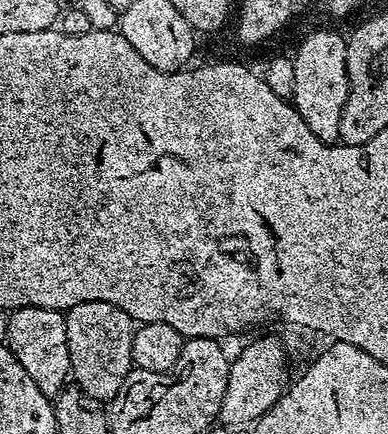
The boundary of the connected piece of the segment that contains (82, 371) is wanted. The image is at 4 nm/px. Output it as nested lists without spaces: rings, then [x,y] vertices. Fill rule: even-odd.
[[[84,301],[71,311],[65,312],[70,354],[70,374],[77,390],[87,400],[109,401],[116,397],[120,385],[130,376],[132,361],[132,337],[135,321],[124,309],[108,301]]]

